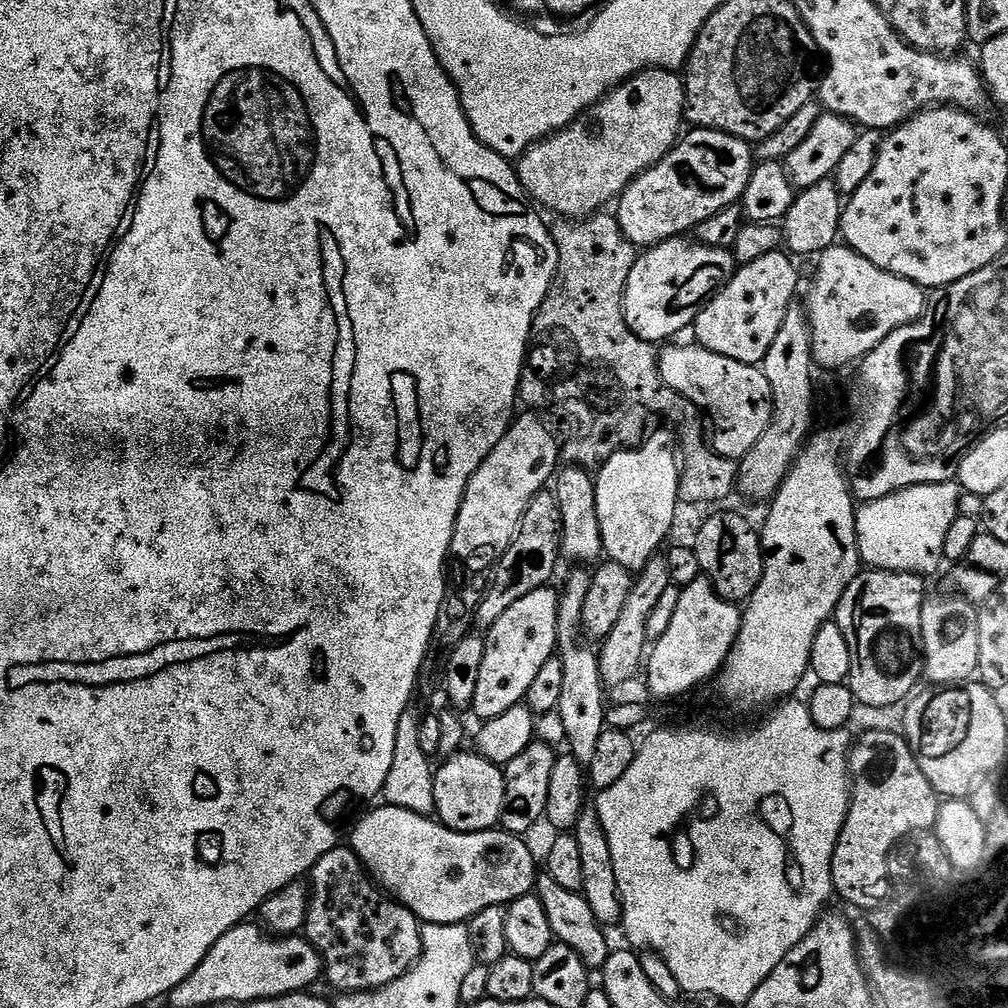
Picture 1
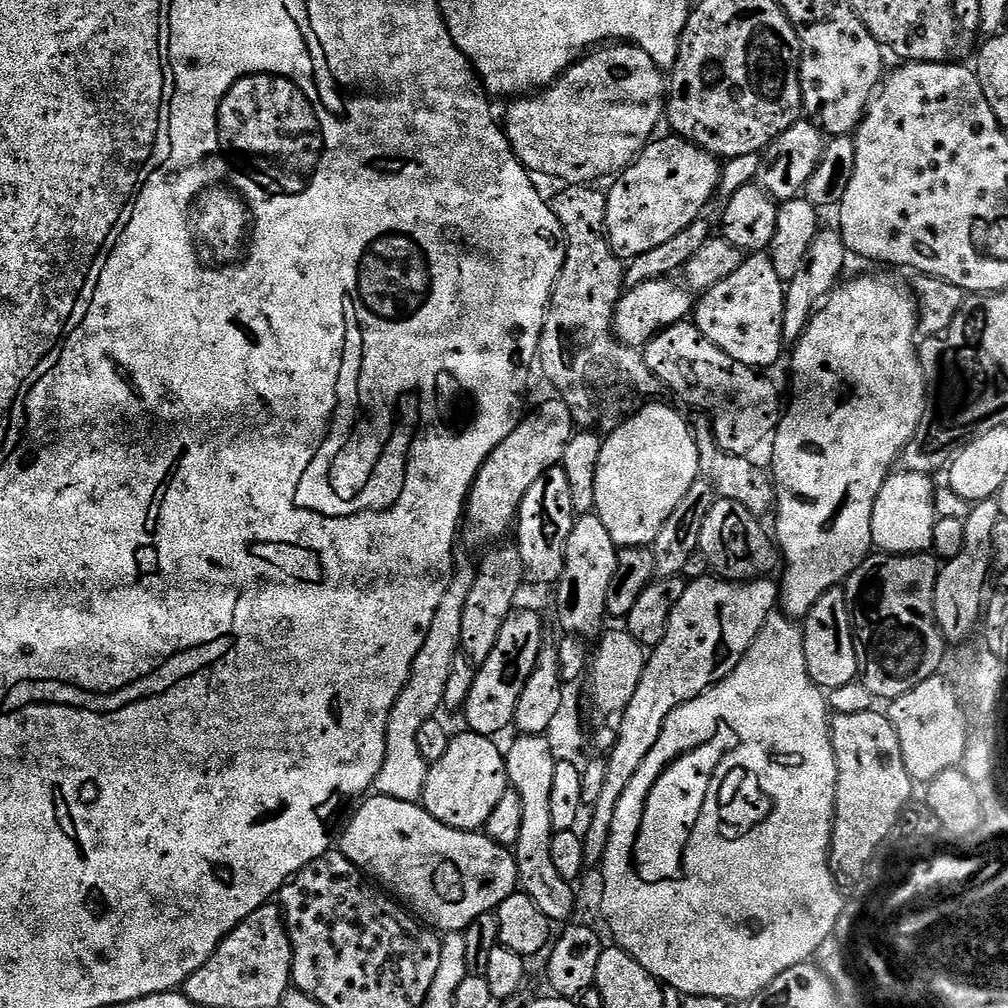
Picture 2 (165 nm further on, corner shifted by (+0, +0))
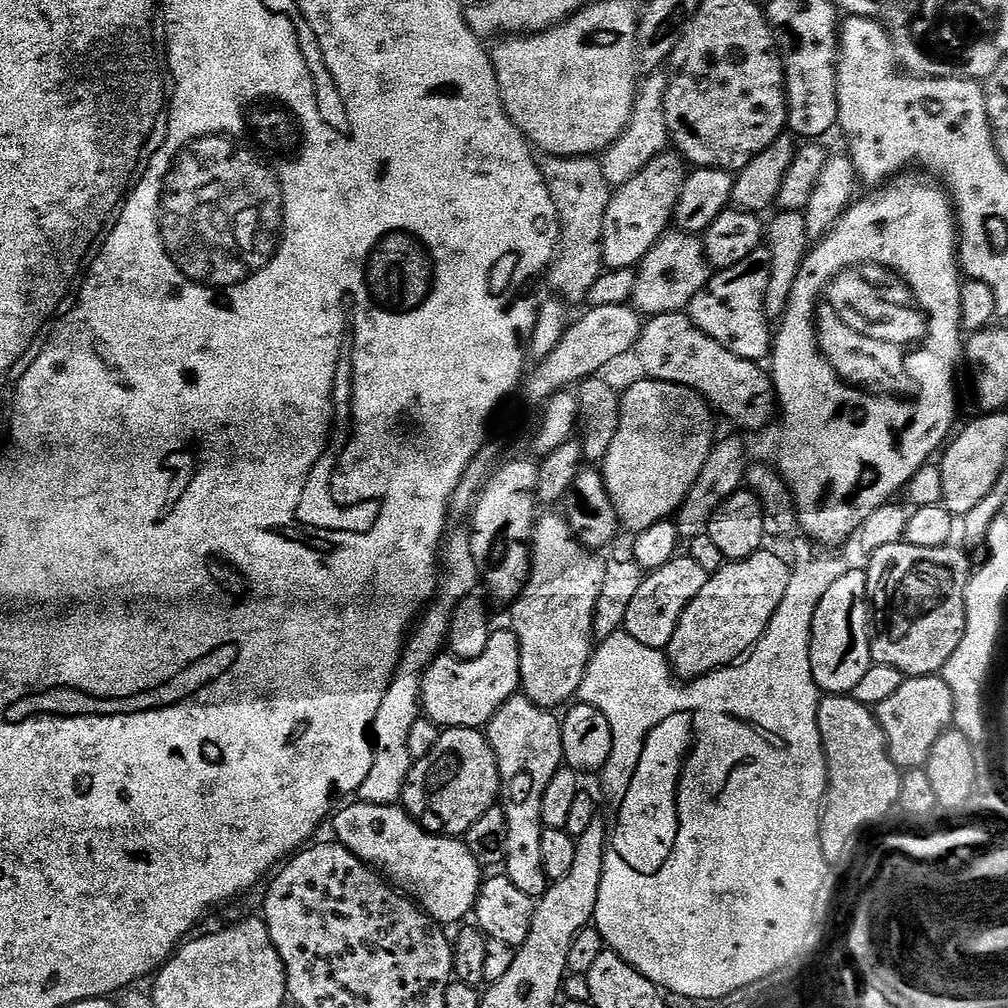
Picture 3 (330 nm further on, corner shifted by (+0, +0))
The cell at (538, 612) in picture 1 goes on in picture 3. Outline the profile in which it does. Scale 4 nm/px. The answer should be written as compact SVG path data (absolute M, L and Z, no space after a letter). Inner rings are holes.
M493 631L486 642L486 650L473 660L458 660L451 654L437 656L424 671L420 707L427 719L439 724L441 729L483 729L498 714L509 698L517 695L520 687L520 643L515 632Z

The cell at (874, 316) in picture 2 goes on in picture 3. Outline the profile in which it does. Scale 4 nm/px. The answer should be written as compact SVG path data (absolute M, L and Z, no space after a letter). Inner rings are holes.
M901 174L895 177L891 183L873 191L876 193L873 196L866 197L865 200L863 198L857 199L852 207L848 209L847 214L825 234L824 239L809 251L808 256L802 262L802 270L798 270L793 289L790 291L789 304L786 306L784 315L778 324L780 329L777 327L774 332L774 343L770 353L770 365L772 364L770 375L778 401L779 415L780 412L784 415L784 426L782 425L779 429L778 471L784 477L784 483L787 484L792 492L792 500L796 503L796 515L802 532L804 528L806 535L813 536L816 540L821 540L821 542L816 542L824 546L832 546L828 544L844 544L851 536L853 539L859 533L860 527L866 522L866 518L870 518L870 514L874 514L874 510L878 510L883 504L889 503L895 497L892 496L895 492L903 493L914 478L914 474L918 474L920 467L933 459L932 455L936 451L936 455L941 451L942 445L954 432L952 423L956 420L956 363L959 360L961 363L962 360L962 325L960 322L962 318L962 294L960 293L962 269L958 259L956 210L952 203L952 197L948 195L943 187L937 186L931 179L925 178L923 175L920 175L921 177L908 175L912 174ZM884 268L897 272L908 283L909 289L894 273L887 272ZM827 288L828 301L821 306L820 313L816 316L816 303L819 302L820 295ZM912 296L920 303L921 310L928 315L928 328L932 332L928 332L927 326L924 325L923 314L912 305ZM839 340L849 340L852 343L852 352L846 345L839 344ZM835 367L900 367L902 371L908 372L910 379L916 380L916 397L913 400L895 400L892 396L871 396L870 393L863 392L860 388L851 388L836 373Z

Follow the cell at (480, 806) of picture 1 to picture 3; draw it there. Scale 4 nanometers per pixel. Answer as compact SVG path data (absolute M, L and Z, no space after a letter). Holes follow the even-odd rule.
M449 728L441 731L438 742L426 758L415 761L404 783L402 807L425 831L445 837L463 837L464 833L497 803L500 795L500 775L488 737L475 728Z

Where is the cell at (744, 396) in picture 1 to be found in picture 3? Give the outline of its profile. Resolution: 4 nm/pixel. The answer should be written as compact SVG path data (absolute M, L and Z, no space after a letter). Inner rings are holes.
M667 312L653 316L640 329L640 341L634 349L634 357L640 363L645 377L689 388L704 397L717 413L720 412L732 424L740 428L763 430L774 416L778 401L771 375L764 372L754 360L738 358L726 346L714 342L684 312Z

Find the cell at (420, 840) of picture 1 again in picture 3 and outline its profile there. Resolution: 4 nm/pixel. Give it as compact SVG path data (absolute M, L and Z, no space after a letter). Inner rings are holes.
M355 802L335 813L335 839L351 850L358 859L384 875L397 889L410 897L432 920L440 925L461 923L473 913L482 883L481 865L470 854L461 839L445 837L425 831L399 805L372 804Z

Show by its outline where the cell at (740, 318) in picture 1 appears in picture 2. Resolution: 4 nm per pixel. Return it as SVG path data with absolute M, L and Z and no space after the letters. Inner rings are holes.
M752 254L742 266L718 286L708 289L695 301L694 323L718 350L730 354L734 362L742 362L757 370L769 370L780 360L786 341L782 330L784 290L786 282L774 270L771 255Z

